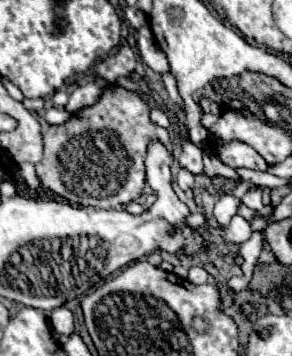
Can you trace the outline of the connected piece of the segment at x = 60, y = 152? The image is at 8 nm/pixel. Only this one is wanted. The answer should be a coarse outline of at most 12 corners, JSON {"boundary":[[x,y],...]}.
{"boundary":[[128,45],[96,65],[98,103],[44,133],[42,187],[70,205],[142,195],[148,145],[170,143],[134,91]]}

